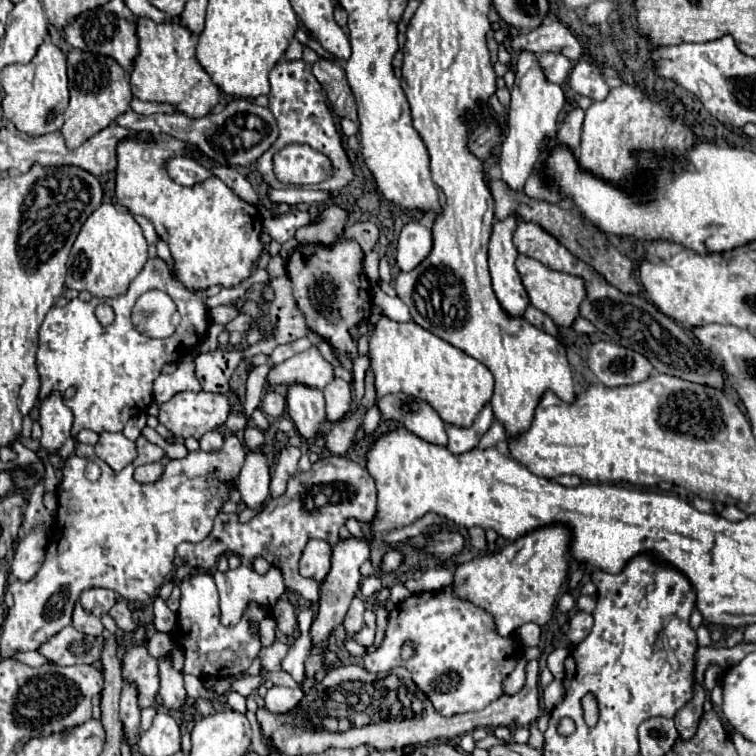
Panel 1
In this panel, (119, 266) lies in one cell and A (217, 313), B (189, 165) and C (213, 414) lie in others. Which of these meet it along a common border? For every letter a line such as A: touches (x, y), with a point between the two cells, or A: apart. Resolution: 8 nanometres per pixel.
A: apart
B: apart
C: apart

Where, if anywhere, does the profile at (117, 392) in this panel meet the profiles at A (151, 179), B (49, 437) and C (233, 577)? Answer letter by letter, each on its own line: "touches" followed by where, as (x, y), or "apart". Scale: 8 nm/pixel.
A: touches (185, 284)
B: touches (72, 415)
C: apart

